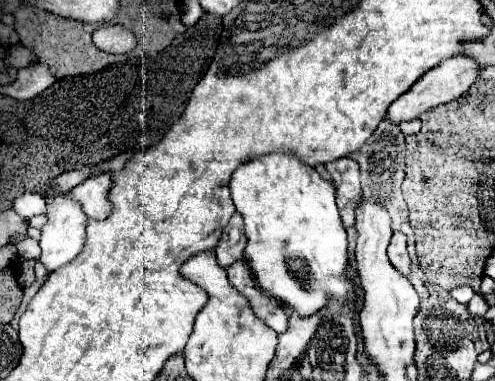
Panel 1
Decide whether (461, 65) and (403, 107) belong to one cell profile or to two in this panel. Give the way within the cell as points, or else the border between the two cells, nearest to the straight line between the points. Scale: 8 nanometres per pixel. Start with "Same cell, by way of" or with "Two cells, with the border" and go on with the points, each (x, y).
Same cell, by way of (404, 108)

